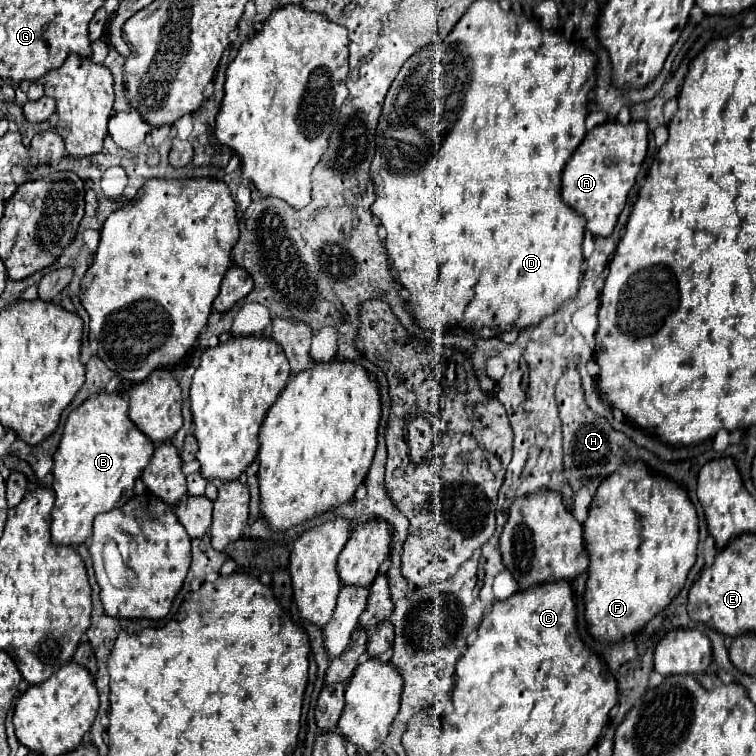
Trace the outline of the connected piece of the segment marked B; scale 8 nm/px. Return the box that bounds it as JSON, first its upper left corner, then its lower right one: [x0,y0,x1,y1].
[53,392,155,544]

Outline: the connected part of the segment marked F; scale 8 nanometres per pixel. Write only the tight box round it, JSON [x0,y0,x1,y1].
[583,462,699,642]

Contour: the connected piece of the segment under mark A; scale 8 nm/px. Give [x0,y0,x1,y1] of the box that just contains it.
[563,120,649,236]

